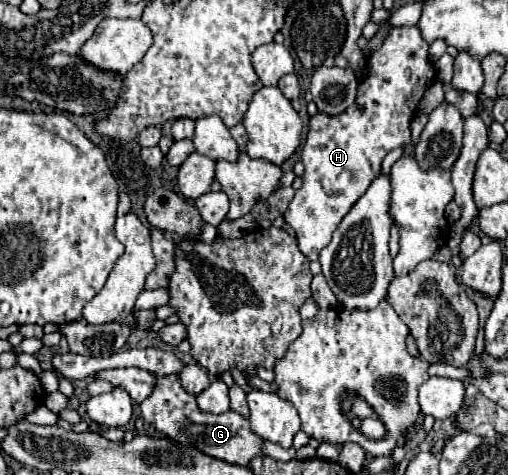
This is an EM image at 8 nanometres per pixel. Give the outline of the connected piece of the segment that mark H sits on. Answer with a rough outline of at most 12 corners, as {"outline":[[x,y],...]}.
{"outline":[[416,26],[368,58],[356,110],[316,114],[284,220],[318,260],[412,144],[436,70]]}

